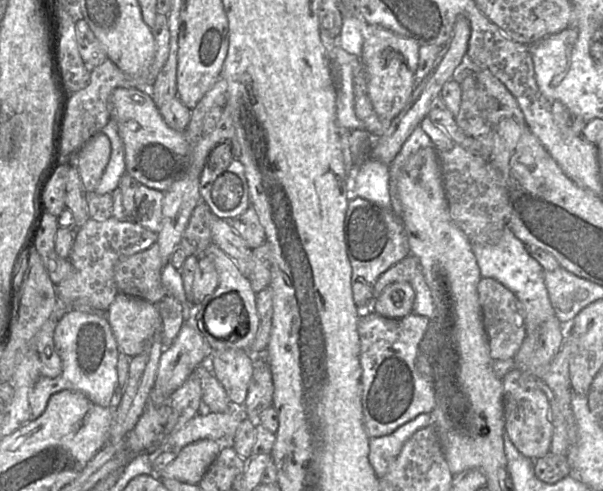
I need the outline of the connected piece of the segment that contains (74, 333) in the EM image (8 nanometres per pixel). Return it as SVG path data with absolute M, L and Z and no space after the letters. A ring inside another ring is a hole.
M70 310L54 332L54 347L62 361L62 371L55 378L41 377L29 392L30 421L45 411L50 397L63 390L84 394L102 407L113 407L117 396L118 346L105 315Z

